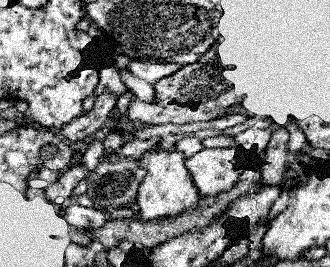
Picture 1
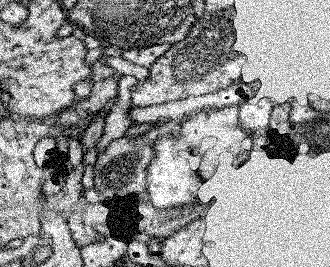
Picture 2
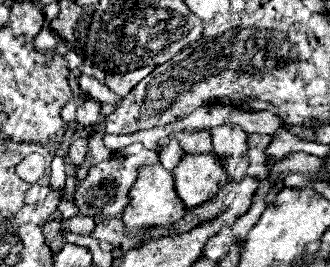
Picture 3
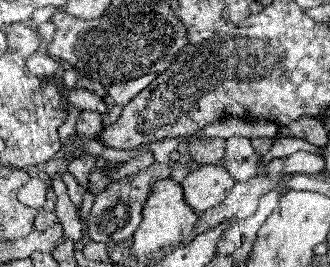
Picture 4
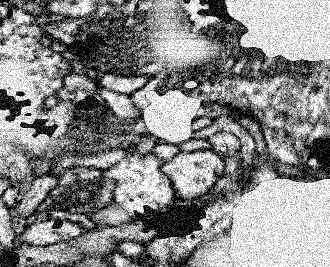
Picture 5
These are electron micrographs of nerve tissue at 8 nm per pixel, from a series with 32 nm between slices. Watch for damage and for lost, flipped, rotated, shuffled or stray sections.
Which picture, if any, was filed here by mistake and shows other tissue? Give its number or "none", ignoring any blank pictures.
none

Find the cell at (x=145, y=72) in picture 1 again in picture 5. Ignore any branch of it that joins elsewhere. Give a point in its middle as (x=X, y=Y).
(x=122, y=85)

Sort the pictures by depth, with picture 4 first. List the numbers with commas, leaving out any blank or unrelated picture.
4, 3, 2, 1, 5

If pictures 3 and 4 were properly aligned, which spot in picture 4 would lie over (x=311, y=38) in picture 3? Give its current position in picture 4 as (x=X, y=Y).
(x=310, y=45)

